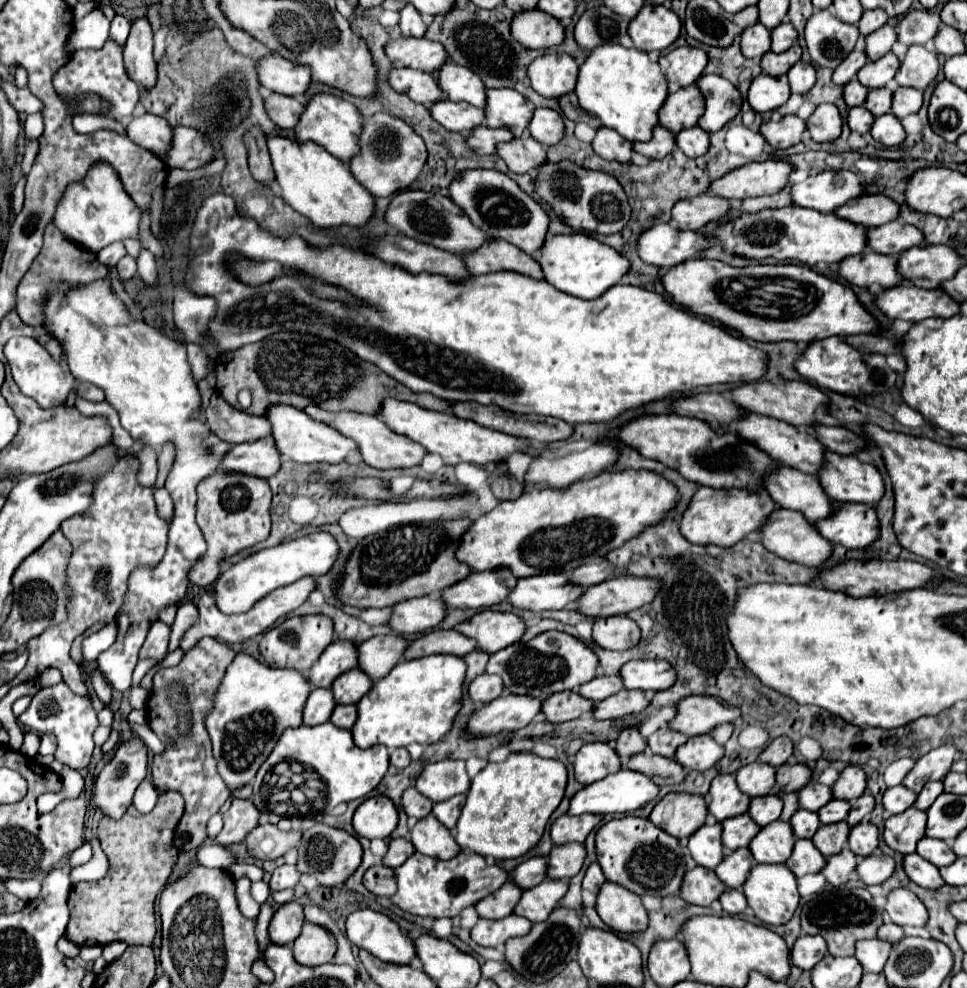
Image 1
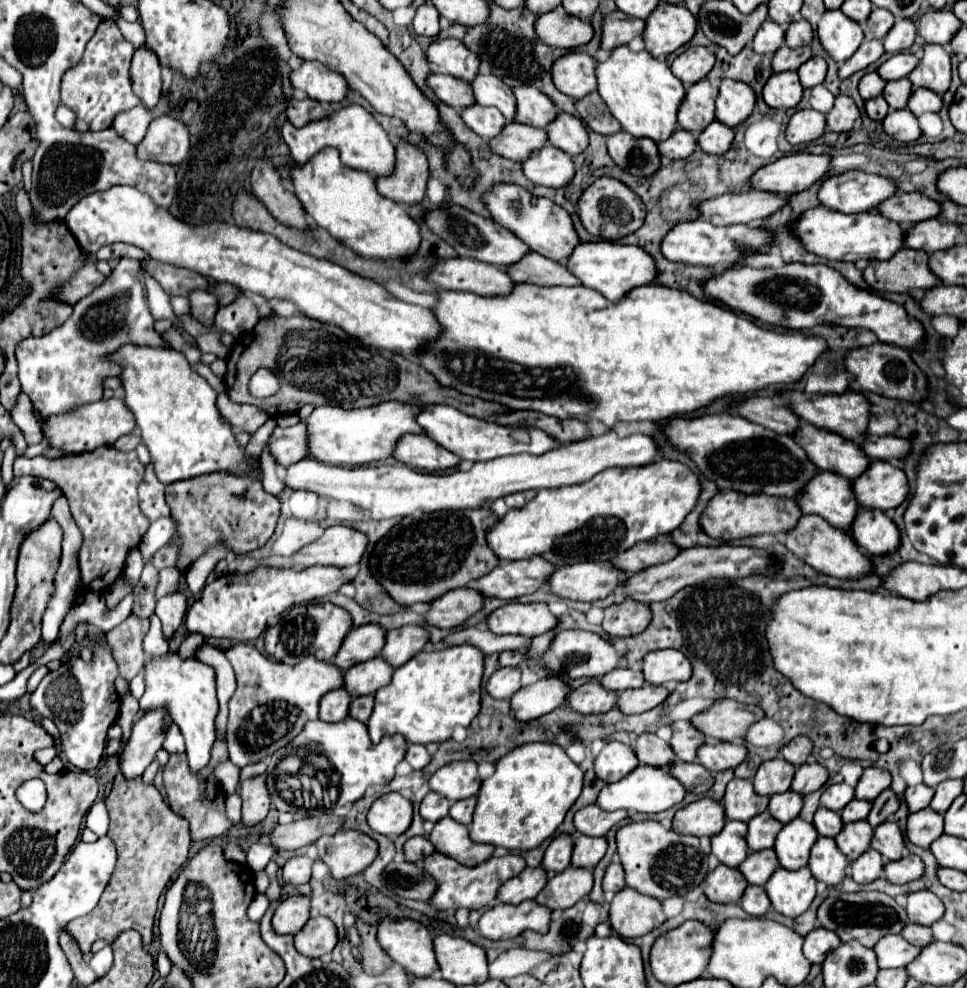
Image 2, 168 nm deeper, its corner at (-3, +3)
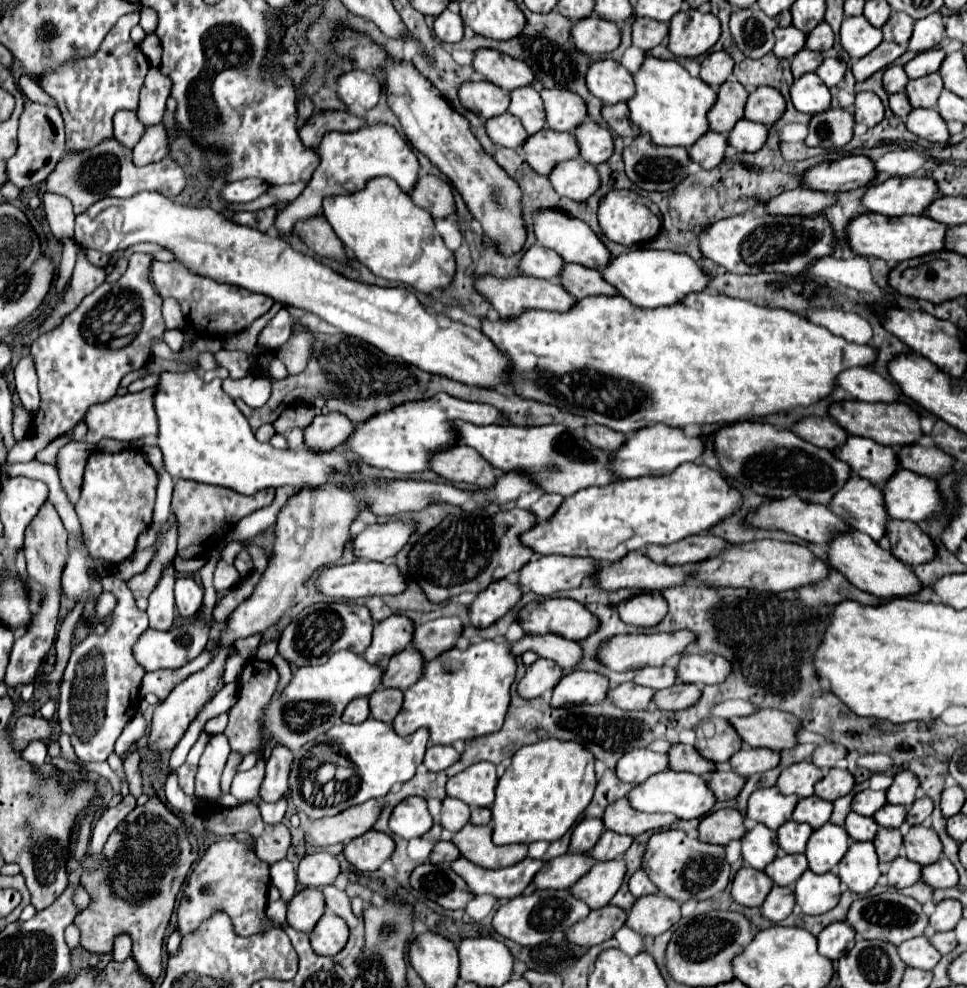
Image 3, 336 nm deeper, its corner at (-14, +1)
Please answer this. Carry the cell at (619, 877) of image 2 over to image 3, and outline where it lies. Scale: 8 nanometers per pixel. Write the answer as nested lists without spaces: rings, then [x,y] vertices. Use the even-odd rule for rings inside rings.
[[[637,870],[631,878],[629,878],[629,892],[639,898],[639,896],[645,896],[645,894],[657,894],[659,890],[655,890],[655,886],[649,882],[647,874],[643,870]]]

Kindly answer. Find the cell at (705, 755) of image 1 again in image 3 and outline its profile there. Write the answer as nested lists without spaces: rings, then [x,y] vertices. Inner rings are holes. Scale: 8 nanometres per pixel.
[[[743,746],[741,750],[737,750],[737,752],[731,756],[729,766],[731,766],[731,770],[733,770],[735,774],[747,778],[747,776],[751,776],[751,774],[771,770],[773,766],[777,766],[777,762],[779,762],[779,754],[773,752],[773,750]]]

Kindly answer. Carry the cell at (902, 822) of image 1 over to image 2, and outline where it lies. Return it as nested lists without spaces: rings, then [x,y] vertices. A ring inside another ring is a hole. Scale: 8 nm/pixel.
[[[924,808],[908,816],[906,836],[912,844],[930,848],[930,844],[944,834],[944,816],[932,812],[932,808]]]

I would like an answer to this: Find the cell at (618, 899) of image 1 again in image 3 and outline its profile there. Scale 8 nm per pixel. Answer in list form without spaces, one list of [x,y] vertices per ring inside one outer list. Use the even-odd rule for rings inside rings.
[[[647,894],[635,900],[629,910],[627,926],[641,936],[659,936],[681,918],[679,904],[661,894]]]

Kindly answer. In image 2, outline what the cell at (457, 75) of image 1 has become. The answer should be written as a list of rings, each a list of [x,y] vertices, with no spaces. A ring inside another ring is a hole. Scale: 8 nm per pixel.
[[[478,74],[476,80],[470,82],[474,88],[474,98],[482,106],[496,106],[508,122],[514,122],[516,116],[516,96],[508,84],[504,84],[496,76]]]

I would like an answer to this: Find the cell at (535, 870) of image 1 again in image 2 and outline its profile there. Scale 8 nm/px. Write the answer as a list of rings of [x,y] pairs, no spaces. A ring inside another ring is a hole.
[[[560,834],[556,836],[542,860],[542,868],[546,868],[548,872],[562,872],[564,868],[570,866],[570,858],[572,858],[572,848],[574,848],[574,840],[570,834]]]

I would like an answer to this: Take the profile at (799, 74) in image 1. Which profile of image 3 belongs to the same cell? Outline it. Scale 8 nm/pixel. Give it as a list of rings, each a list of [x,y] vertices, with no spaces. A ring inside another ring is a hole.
[[[827,58],[823,60],[823,64],[815,70],[815,74],[823,80],[825,86],[833,88],[837,86],[841,80],[843,80],[843,74],[845,74],[845,62],[841,62],[839,58]]]

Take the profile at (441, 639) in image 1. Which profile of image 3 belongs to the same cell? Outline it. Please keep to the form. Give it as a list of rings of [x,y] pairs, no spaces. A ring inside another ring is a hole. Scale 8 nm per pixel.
[[[543,634],[543,636],[523,636],[521,640],[509,642],[511,652],[515,656],[521,656],[527,650],[533,650],[539,658],[549,658],[557,662],[561,668],[571,668],[581,658],[581,648],[577,642],[559,638],[555,634]]]

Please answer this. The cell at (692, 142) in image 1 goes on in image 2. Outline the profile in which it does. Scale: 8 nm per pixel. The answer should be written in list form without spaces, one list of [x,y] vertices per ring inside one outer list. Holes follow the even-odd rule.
[[[714,120],[700,136],[698,136],[698,144],[704,152],[708,154],[724,154],[730,150],[734,140],[734,128],[720,124],[718,120]]]

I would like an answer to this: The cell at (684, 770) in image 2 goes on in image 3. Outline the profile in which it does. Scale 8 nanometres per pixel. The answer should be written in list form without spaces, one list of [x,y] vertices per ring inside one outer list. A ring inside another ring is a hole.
[[[713,770],[713,772],[709,772],[707,786],[715,794],[717,800],[731,800],[741,792],[743,782],[745,782],[745,778],[739,778],[739,774],[731,772],[731,770],[729,772]]]

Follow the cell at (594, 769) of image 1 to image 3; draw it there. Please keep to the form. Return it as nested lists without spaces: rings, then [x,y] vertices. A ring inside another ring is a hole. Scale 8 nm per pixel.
[[[637,748],[623,754],[617,762],[617,778],[629,784],[641,784],[651,774],[657,774],[667,768],[667,754],[657,754],[649,748]]]

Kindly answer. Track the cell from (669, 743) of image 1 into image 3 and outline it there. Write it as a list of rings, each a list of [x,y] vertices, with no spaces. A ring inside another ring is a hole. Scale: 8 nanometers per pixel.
[[[713,718],[713,732],[709,720],[699,722],[695,734],[697,752],[715,764],[727,762],[731,754],[741,748],[741,738],[735,734],[735,730],[731,730],[731,724],[725,718]]]

